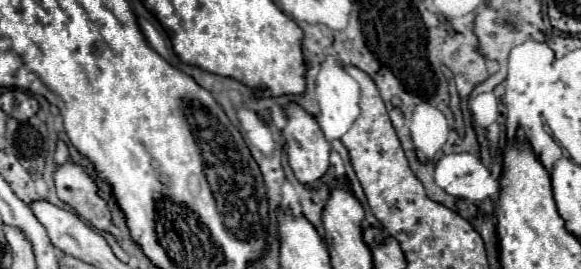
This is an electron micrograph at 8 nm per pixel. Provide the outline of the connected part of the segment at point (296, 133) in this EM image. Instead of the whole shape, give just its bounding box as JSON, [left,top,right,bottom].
[282,103,332,183]

